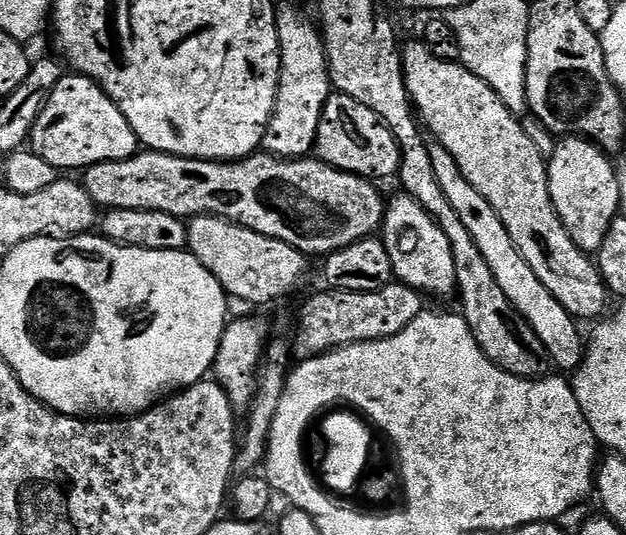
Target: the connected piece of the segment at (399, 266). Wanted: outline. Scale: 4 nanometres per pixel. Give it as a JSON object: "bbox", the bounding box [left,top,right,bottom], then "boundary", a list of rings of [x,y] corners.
{"bbox":[383,193,457,297],"boundary":[[[397,193],[394,199],[388,200],[383,224],[383,242],[391,257],[393,274],[405,286],[420,291],[425,297],[449,295],[457,291],[455,257],[451,257],[451,241],[447,241],[447,233],[443,233],[443,229],[439,229],[439,225],[435,225],[435,221],[425,212],[423,205],[419,205],[419,201],[415,201],[410,195]]]}

